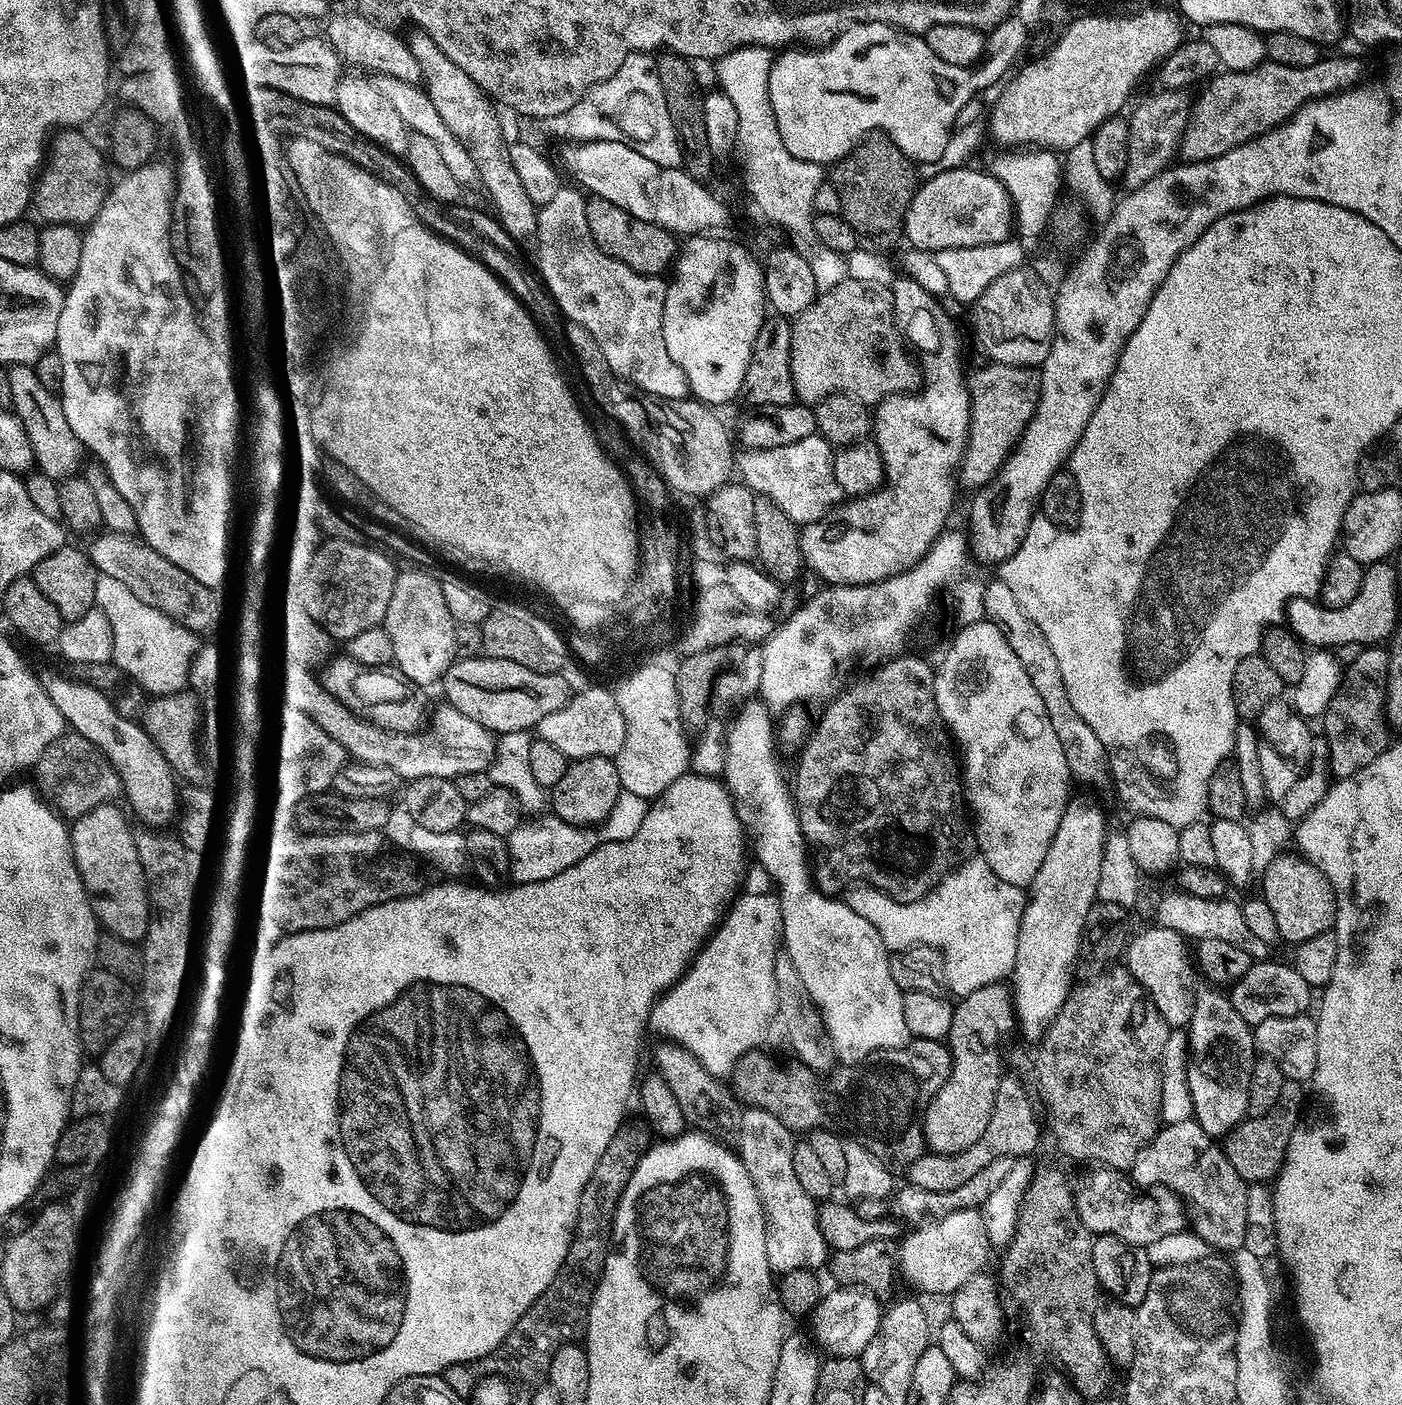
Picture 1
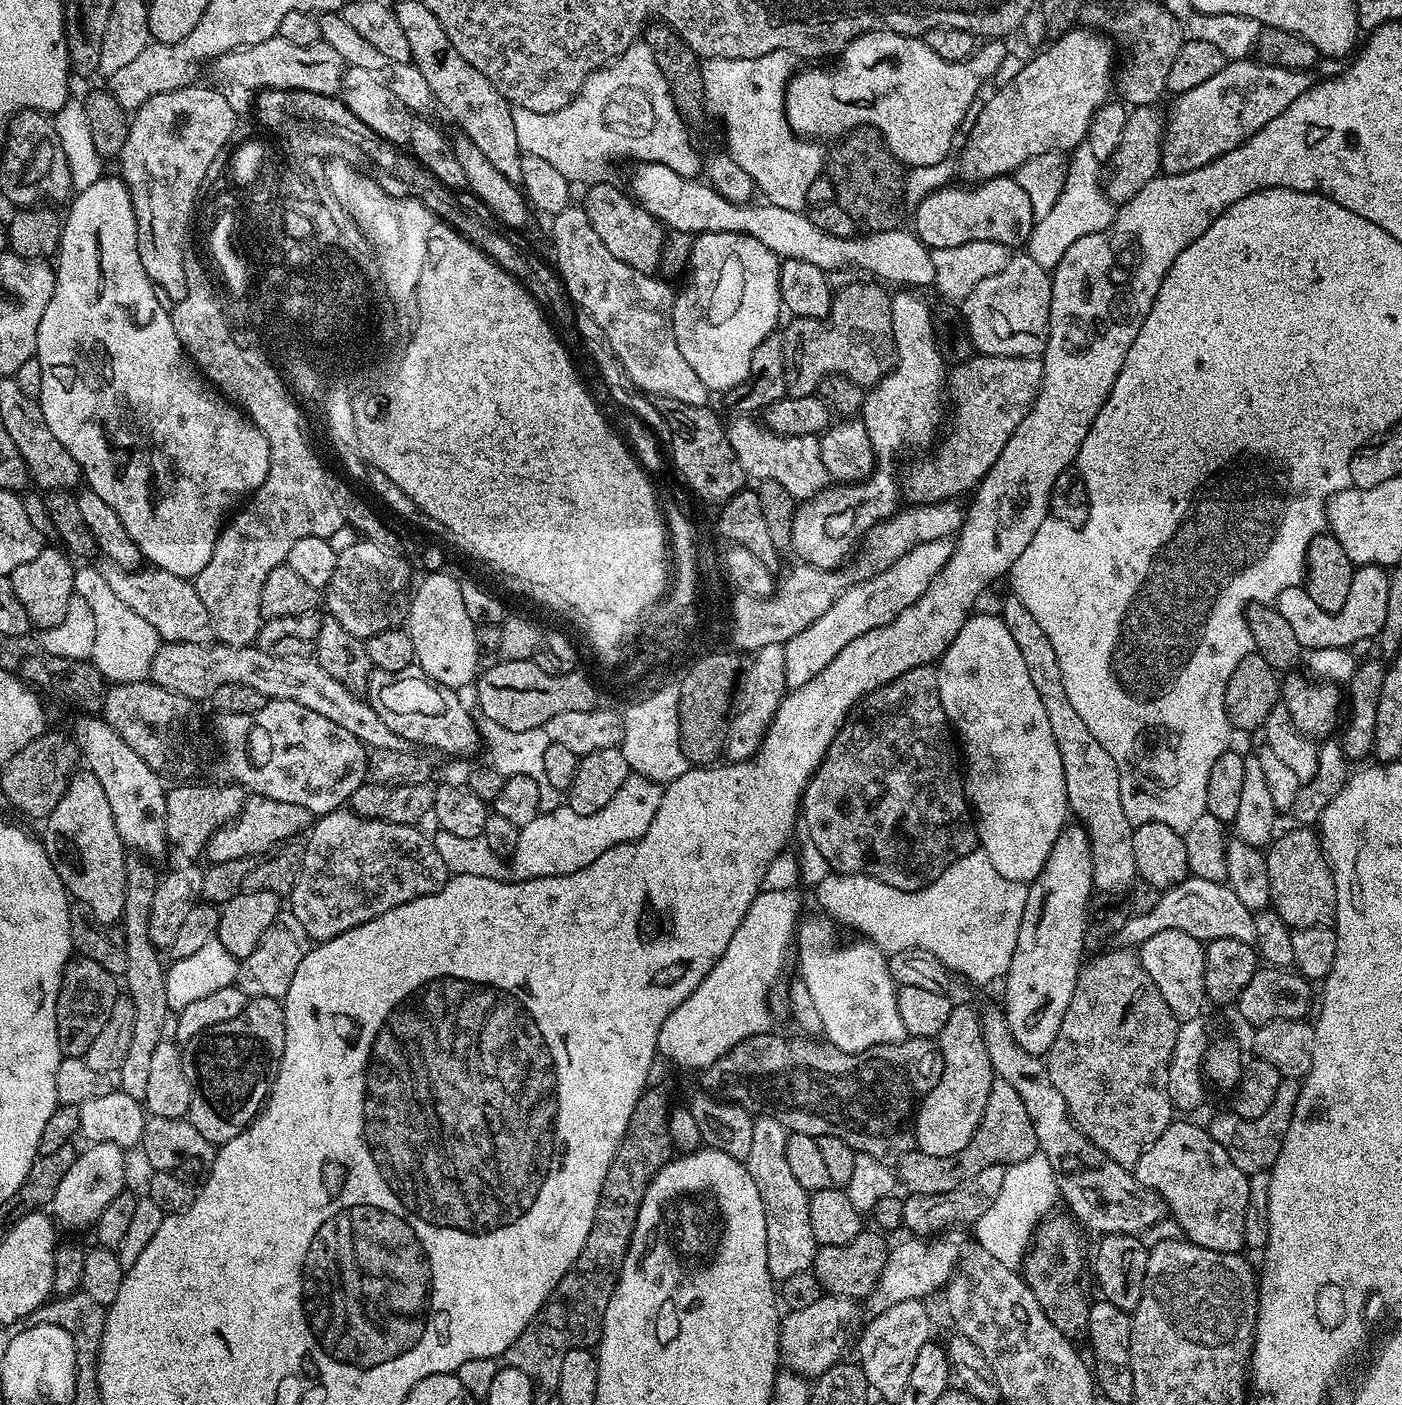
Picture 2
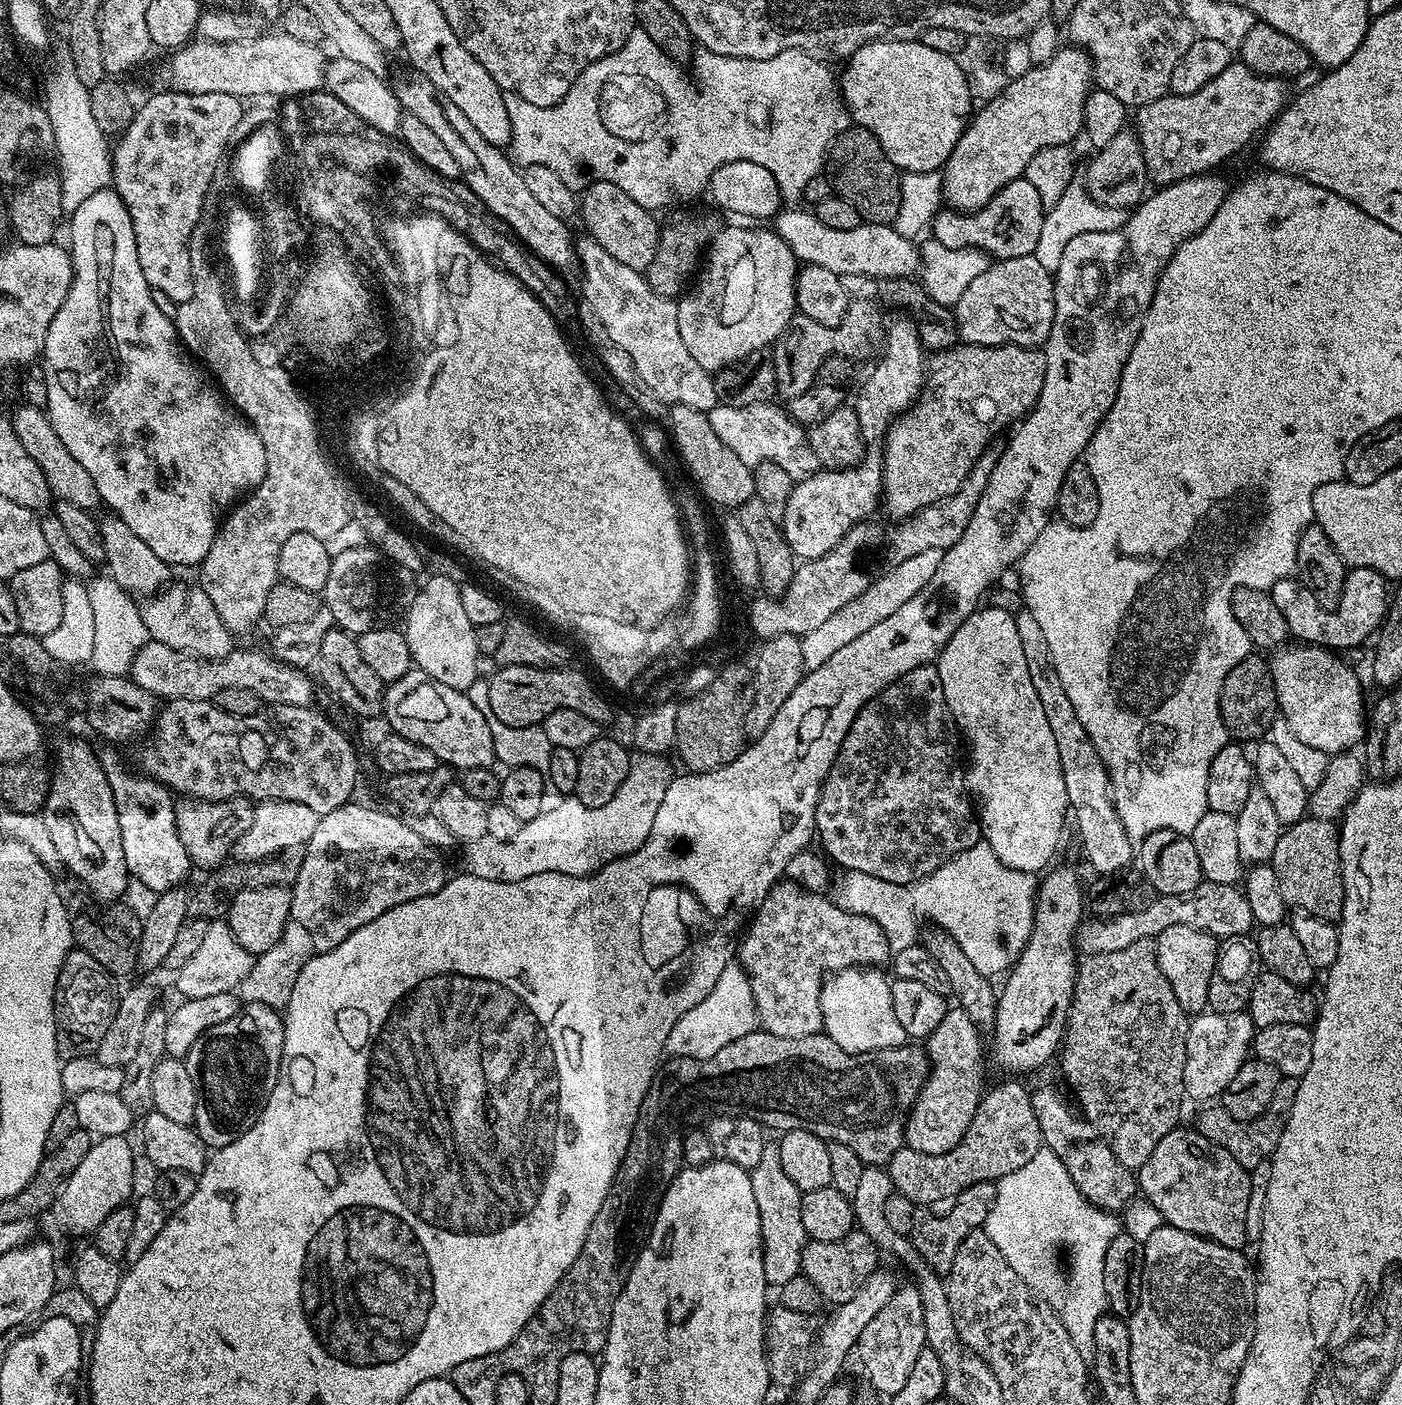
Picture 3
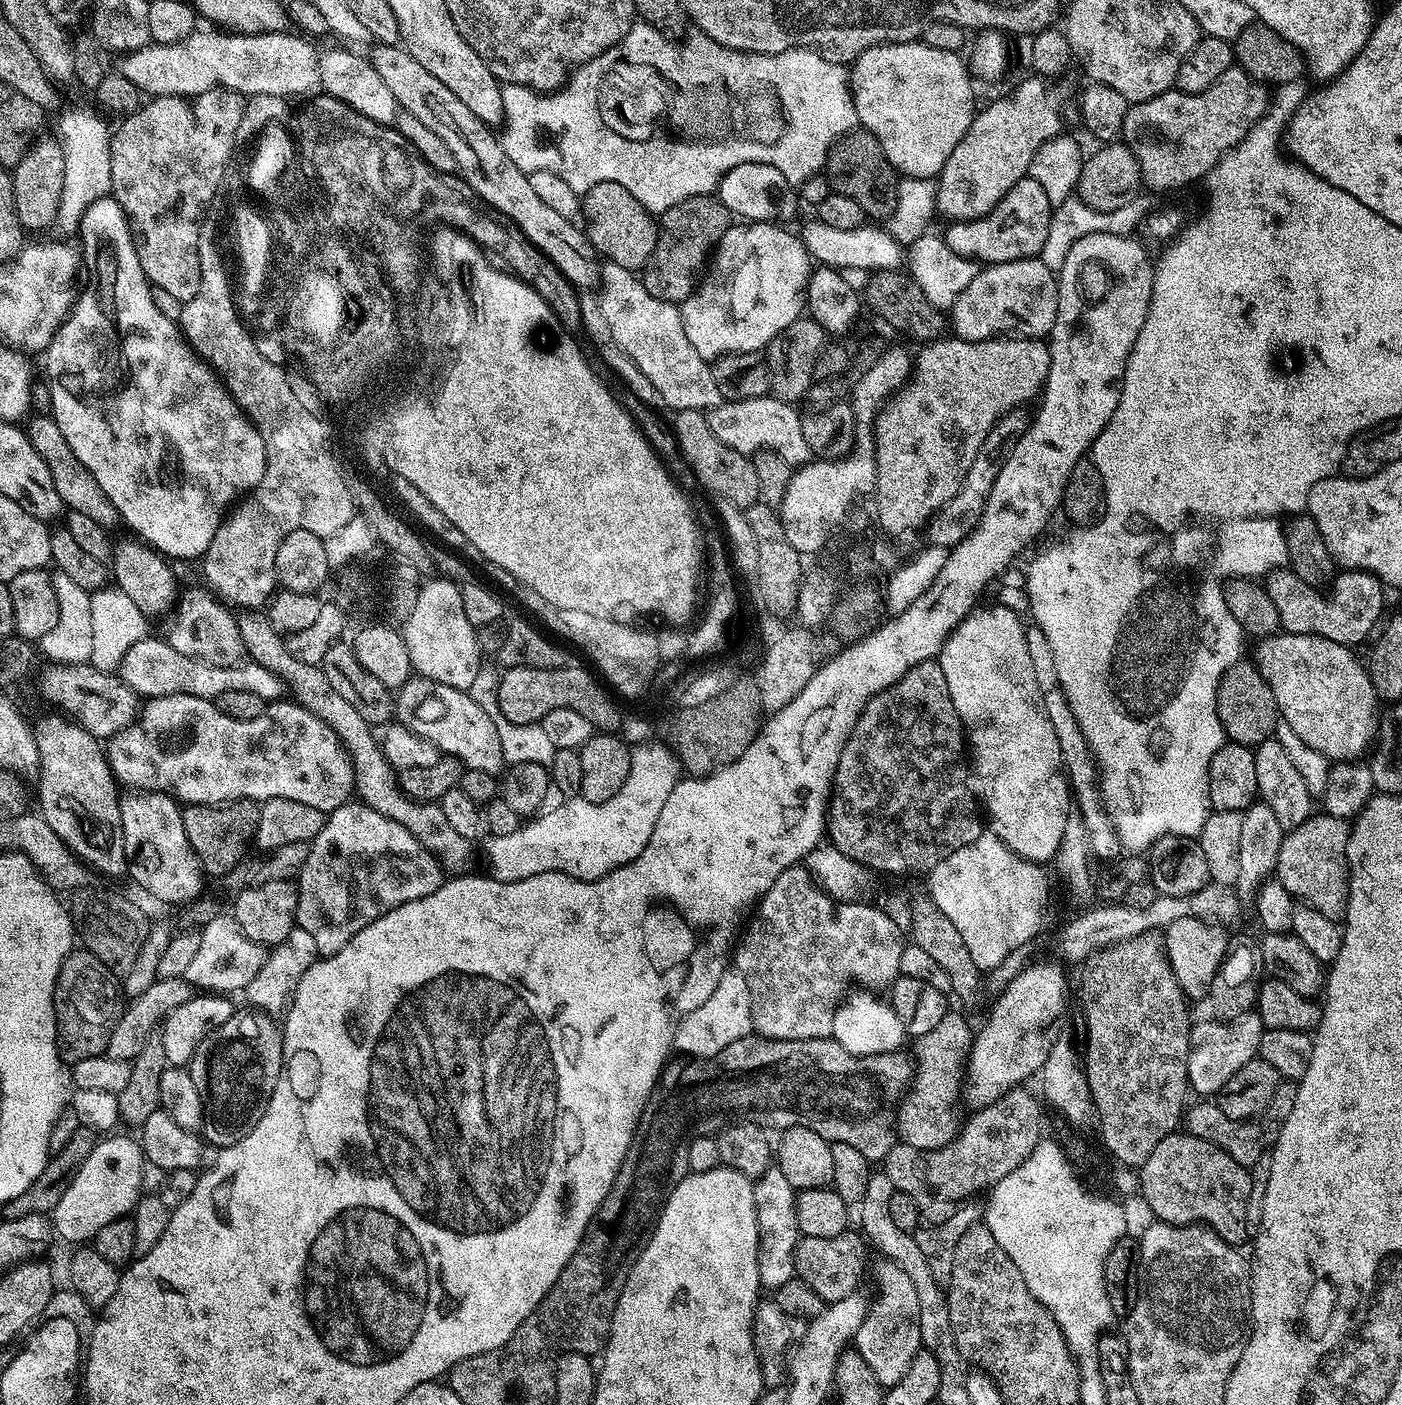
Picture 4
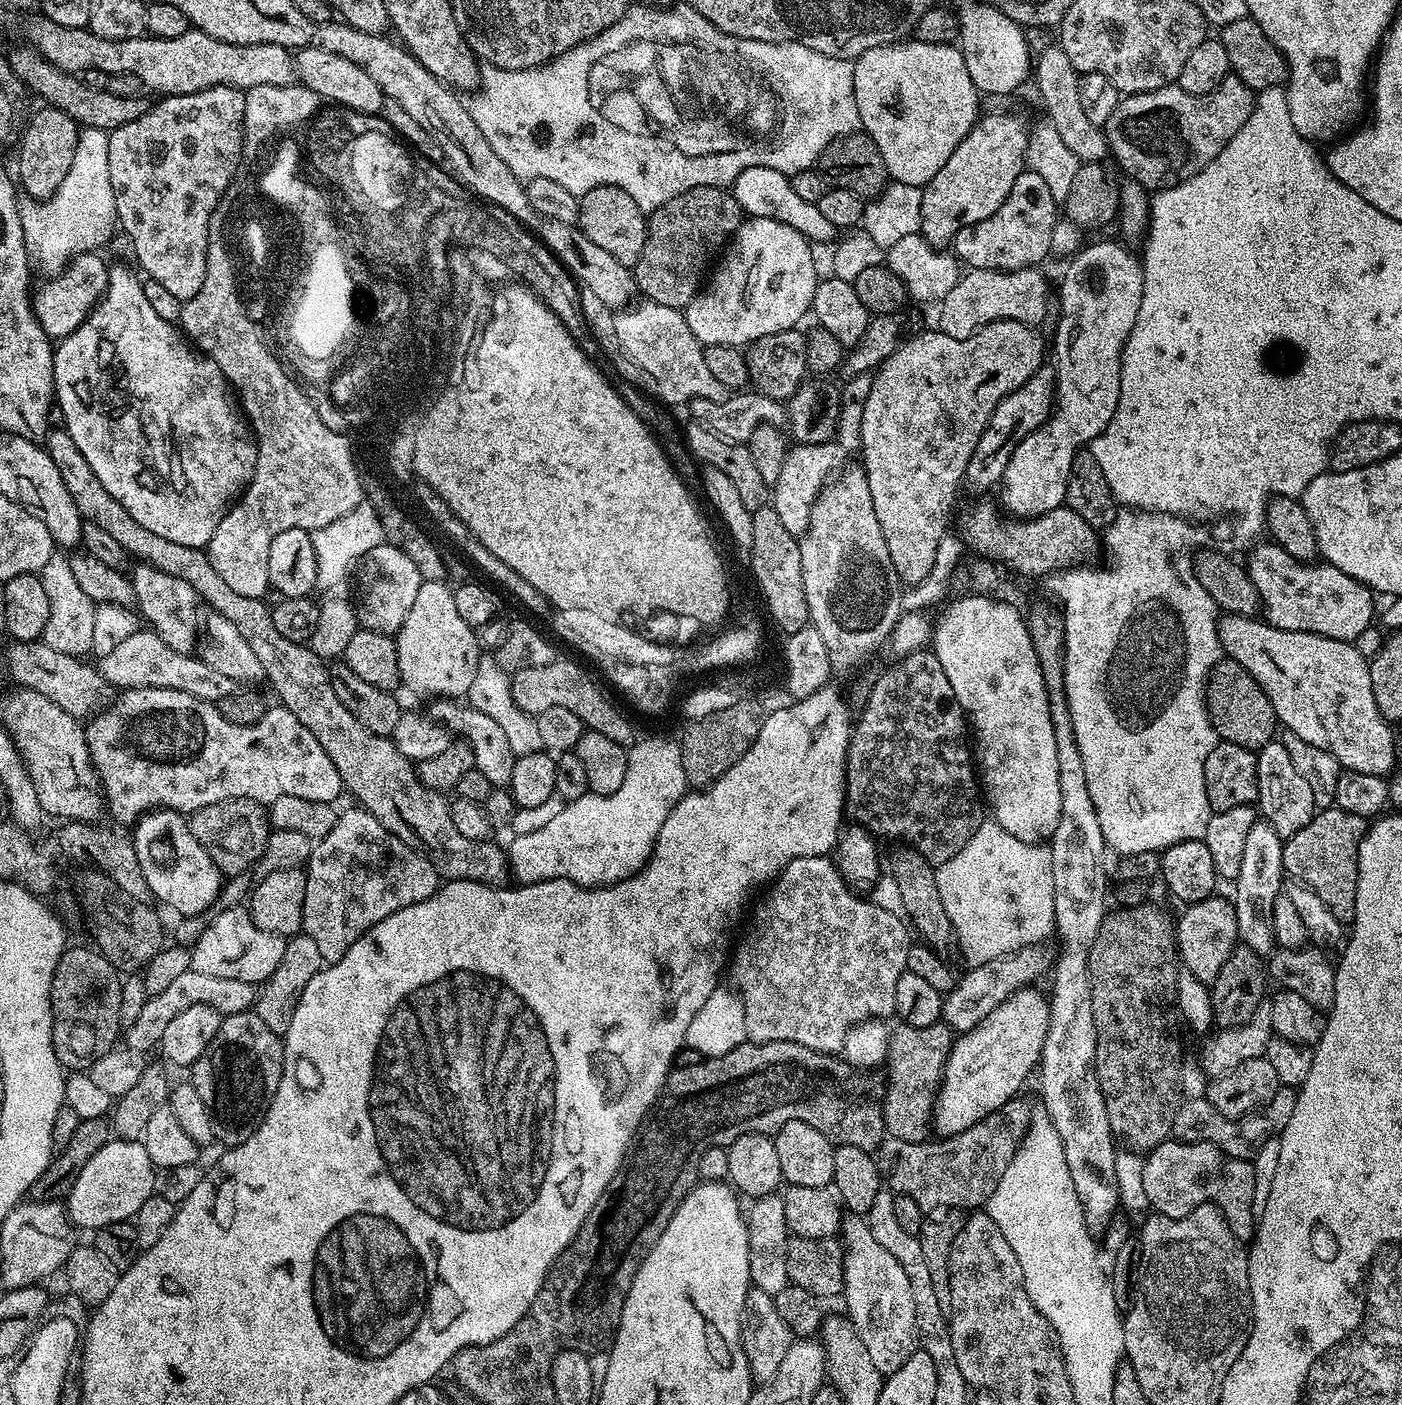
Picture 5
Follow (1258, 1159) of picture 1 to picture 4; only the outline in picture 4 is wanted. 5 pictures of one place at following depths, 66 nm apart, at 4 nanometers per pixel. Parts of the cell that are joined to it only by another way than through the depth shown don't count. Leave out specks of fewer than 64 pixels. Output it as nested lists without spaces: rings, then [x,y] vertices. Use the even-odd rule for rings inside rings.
[[[1281,1082],[1278,1090],[1274,1090],[1274,1098],[1270,1102],[1267,1112],[1250,1120],[1231,1120],[1222,1114],[1222,1110],[1214,1102],[1208,1104],[1193,1103],[1185,1111],[1182,1117],[1183,1127],[1186,1132],[1195,1138],[1205,1139],[1230,1154],[1234,1161],[1240,1163],[1244,1168],[1251,1169],[1276,1143],[1276,1135],[1280,1132],[1283,1124],[1289,1123],[1294,1113],[1294,1098],[1296,1097],[1296,1084],[1292,1082]]]

